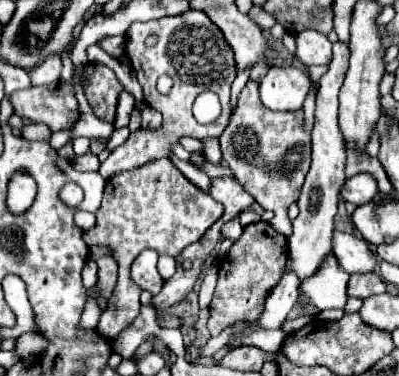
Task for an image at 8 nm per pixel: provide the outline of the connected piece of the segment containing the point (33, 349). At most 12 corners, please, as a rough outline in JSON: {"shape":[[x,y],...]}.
{"shape":[[23,334],[17,342],[21,358],[45,352],[49,340],[41,334]]}

